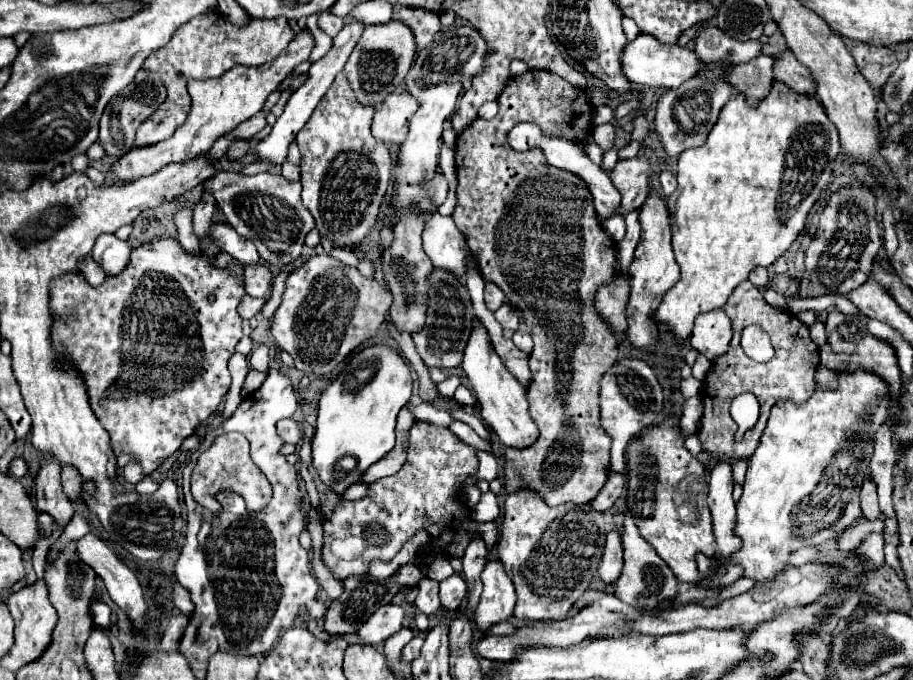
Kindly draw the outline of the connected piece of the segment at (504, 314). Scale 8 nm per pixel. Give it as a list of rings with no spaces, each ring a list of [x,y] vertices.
[[[503,304],[499,310],[495,310],[495,318],[497,318],[497,322],[503,326],[503,328],[509,328],[509,330],[517,330],[517,326],[519,326],[519,318],[515,316],[515,312],[513,312],[513,308],[509,306],[509,304]]]

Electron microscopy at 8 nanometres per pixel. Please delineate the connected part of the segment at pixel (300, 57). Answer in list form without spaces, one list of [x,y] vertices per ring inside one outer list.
[[[303,28],[299,34],[295,34],[295,38],[287,46],[287,50],[283,50],[283,54],[279,54],[279,58],[275,58],[275,62],[267,62],[263,66],[243,66],[243,64],[239,66],[237,64],[231,70],[227,70],[225,74],[221,74],[219,78],[191,80],[187,88],[193,98],[193,106],[191,106],[187,122],[175,132],[173,138],[169,138],[165,142],[145,146],[145,148],[131,148],[125,156],[121,156],[111,166],[113,180],[115,182],[135,182],[147,174],[153,174],[167,162],[181,162],[185,158],[193,158],[195,154],[209,152],[213,142],[219,136],[227,134],[229,130],[233,130],[235,126],[239,126],[241,122],[245,122],[253,114],[257,114],[259,106],[263,106],[267,94],[271,90],[275,90],[287,78],[287,74],[291,74],[303,60],[307,60],[311,56],[313,48],[315,48],[313,34],[307,28]]]

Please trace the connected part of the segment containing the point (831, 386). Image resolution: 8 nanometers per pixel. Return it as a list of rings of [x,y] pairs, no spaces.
[[[819,366],[815,372],[815,384],[819,390],[835,390],[839,386],[839,372],[827,366]]]

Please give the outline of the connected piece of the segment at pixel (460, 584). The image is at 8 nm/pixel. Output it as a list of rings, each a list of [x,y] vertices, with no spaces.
[[[457,572],[439,584],[441,606],[447,608],[447,610],[451,610],[451,612],[459,608],[459,604],[465,598],[465,594],[467,594],[467,584],[465,584],[463,576],[457,574]]]

